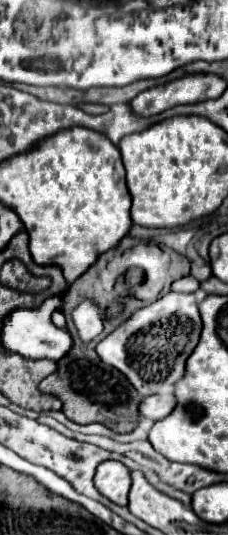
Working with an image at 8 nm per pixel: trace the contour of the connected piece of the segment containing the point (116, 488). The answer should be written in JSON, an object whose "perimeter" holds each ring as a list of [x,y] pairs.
{"perimeter":[[[102,461],[94,475],[96,489],[116,505],[128,503],[130,483],[130,469],[120,461]]]}

